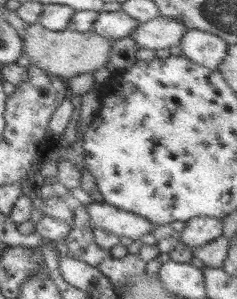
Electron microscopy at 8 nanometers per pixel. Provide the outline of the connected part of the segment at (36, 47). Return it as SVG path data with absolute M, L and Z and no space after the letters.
M29 23L23 30L22 50L29 56L30 64L64 80L83 73L93 73L109 60L112 42L95 31L79 32L69 28L62 31L46 29L41 23Z

